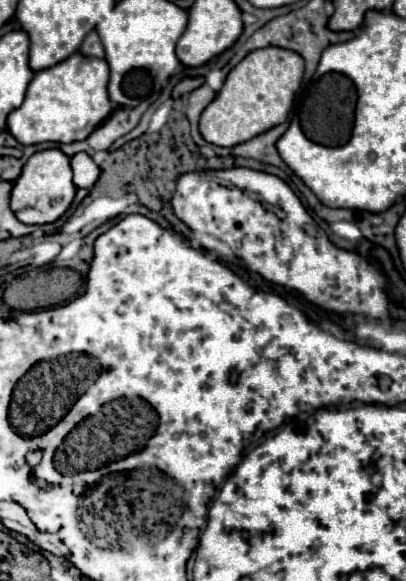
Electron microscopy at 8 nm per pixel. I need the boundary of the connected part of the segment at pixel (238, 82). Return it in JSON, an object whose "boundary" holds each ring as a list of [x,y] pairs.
{"boundary":[[[265,47],[249,53],[227,77],[223,89],[207,105],[201,115],[199,131],[207,143],[219,147],[235,147],[271,127],[283,123],[295,99],[295,91],[303,79],[303,59],[281,47]]]}

